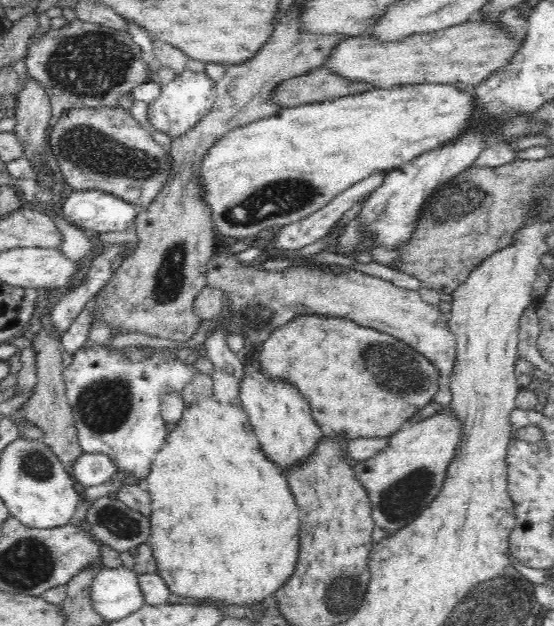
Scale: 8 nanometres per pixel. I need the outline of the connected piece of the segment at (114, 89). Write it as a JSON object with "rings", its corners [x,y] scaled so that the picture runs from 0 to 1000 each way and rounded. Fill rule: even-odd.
{"rings":[[[141,27],[106,46],[88,46],[67,67],[54,67],[45,104],[51,123],[88,152],[94,173],[90,201],[126,174],[213,171],[215,157],[240,139],[273,129],[256,78],[238,56],[144,32]]]}

